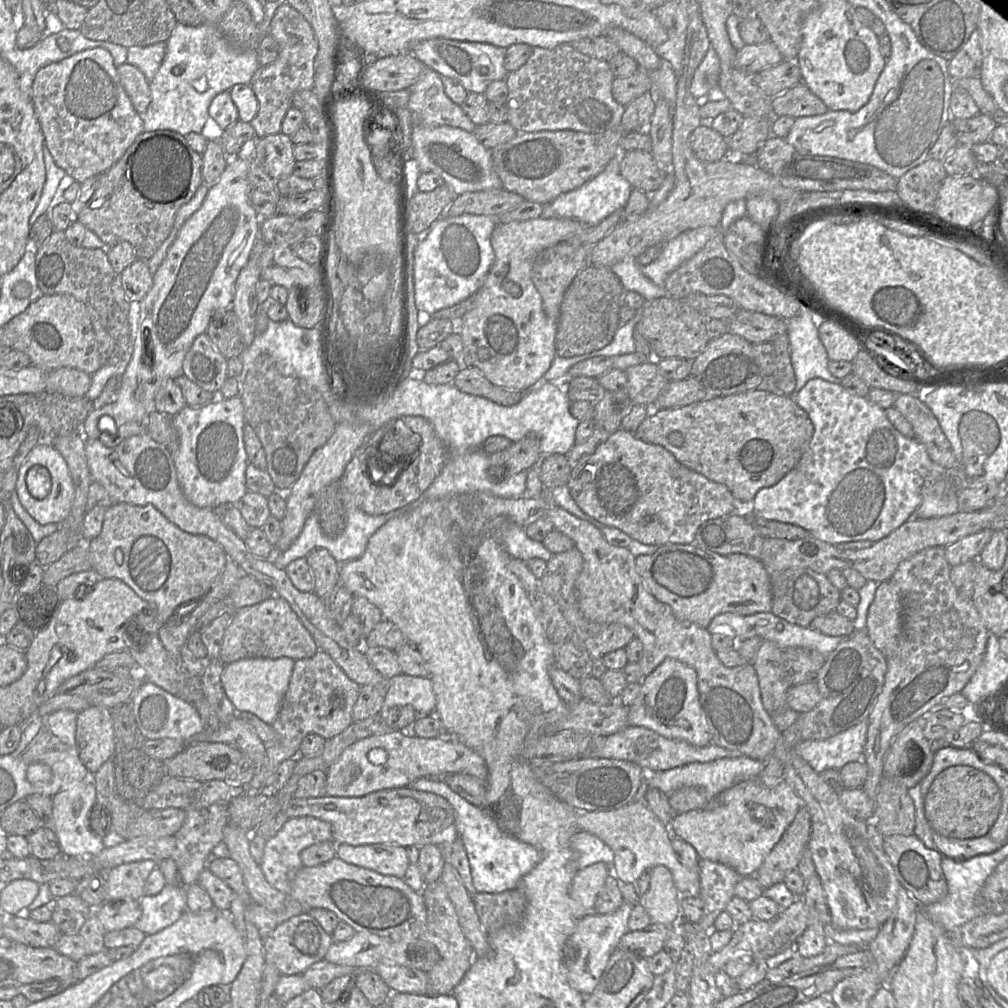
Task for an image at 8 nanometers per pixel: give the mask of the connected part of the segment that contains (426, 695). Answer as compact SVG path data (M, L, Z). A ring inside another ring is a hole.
M399 674L386 682L384 709L411 706L418 715L429 715L435 711L435 695L429 677Z

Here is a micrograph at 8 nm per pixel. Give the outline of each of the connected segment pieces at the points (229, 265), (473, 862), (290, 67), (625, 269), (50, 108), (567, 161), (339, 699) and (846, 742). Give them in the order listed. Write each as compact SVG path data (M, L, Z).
M230 157L228 165L225 168L225 171L219 178L219 180L213 185L209 186L209 190L207 196L205 197L200 208L193 213L189 219L183 224L181 229L179 230L176 239L170 246L167 251L167 254L160 264L158 270L153 275L153 285L148 291L148 293L144 296L144 298L139 301L140 302L140 317L136 339L134 340L134 345L132 346L129 354L125 358L126 360L126 370L119 382L119 389L116 392L114 399L103 407L94 407L85 418L82 427L81 433L83 434L85 439L98 439L100 435L100 431L98 428L98 420L101 416L110 416L116 425L119 427L128 422L136 422L137 424L145 424L146 420L150 413L155 411L155 395L157 390L160 388L161 384L168 379L176 379L179 375L182 374L182 365L184 358L189 351L193 341L200 334L205 334L209 320L213 313L220 309L230 309L233 297L235 294L235 283L238 278L238 275L242 268L246 265L250 253L254 244L259 239L259 228L261 219L258 217L257 213L251 206L249 202L249 192L251 190L251 186L248 181L248 167L249 163L246 159L239 157Z
M420 778L413 782L410 788L439 795L452 806L454 810L453 833L463 842L473 886L477 892L502 893L506 890L516 889L522 877L541 860L541 853L534 846L502 831L490 812L469 803L453 792L443 779Z
M282 2L270 24L269 34L279 44L276 60L260 66L251 78L250 86L258 100L258 112L250 121L257 138L281 132L282 121L292 106L294 93L312 90L314 85L314 61L318 52L318 42L308 20L297 9Z
M625 257L610 268L619 277L625 291L636 291L647 301L667 295L664 287L657 286L643 274L634 257Z
M104 48L83 50L39 69L32 82L31 99L44 134L45 146L56 165L78 183L106 172L144 132L141 115L133 107L120 82L111 54Z
M650 92L625 106L619 125L602 133L575 130L520 132L511 140L491 149L493 165L505 190L529 201L547 204L559 195L574 190L599 174L620 150L620 139L630 132L648 132L655 112Z
M318 650L311 658L295 660L287 692L280 711L271 726L277 733L277 743L266 748L266 759L257 770L252 781L247 786L247 793L269 792L269 782L279 765L299 756L302 740L308 734L317 734L325 740L331 739L343 732L352 722L352 710L358 699L361 686L352 681L325 651Z
M868 719L825 740L804 740L798 742L794 750L811 768L820 773L826 769L840 769L849 762L862 760L867 739Z

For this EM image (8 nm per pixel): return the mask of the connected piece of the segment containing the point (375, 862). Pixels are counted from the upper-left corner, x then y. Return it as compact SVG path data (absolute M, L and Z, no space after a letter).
M339 844L336 856L349 864L397 878L403 878L410 865L406 848L395 844Z

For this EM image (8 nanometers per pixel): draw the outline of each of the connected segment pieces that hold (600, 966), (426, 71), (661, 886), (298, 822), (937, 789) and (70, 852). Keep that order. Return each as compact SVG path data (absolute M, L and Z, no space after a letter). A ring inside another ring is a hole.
M623 902L616 911L610 914L599 915L591 912L578 920L573 933L566 940L562 958L567 981L571 988L584 997L594 991L611 954L618 947L621 937L628 932L628 919L632 909L632 904Z
M424 67L417 81L406 88L410 89L407 108L410 110L413 126L442 126L448 125L473 132L476 124L465 114L462 107L454 103L445 93L442 76L435 70Z
M658 865L651 870L650 885L641 897L640 905L648 913L652 924L677 927L681 918L681 895L670 870Z
M309 816L288 819L276 835L267 840L259 866L272 887L289 895L295 875L303 868L301 851L314 844L333 841L332 839L332 826L328 822Z
M951 766L939 773L924 800L925 817L934 832L950 838L985 836L1002 806L999 787L985 772L971 766Z
M83 781L67 790L58 792L53 798L53 831L58 837L62 854L66 856L94 856L107 845L93 835L88 828L89 813L98 800L95 784Z

